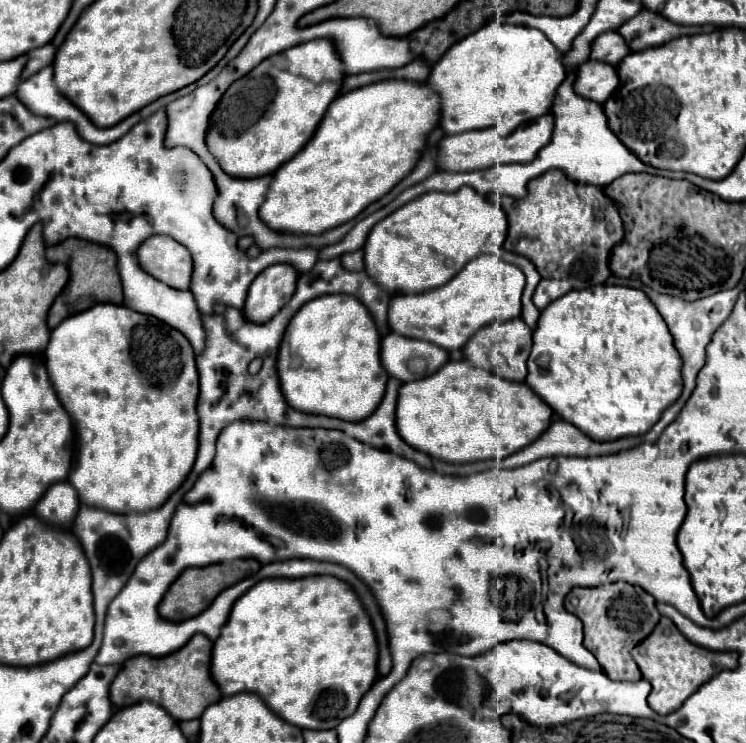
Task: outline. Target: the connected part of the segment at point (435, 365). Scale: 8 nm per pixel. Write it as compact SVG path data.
M387 334L381 340L381 364L385 372L399 382L413 382L435 374L447 362L447 352L423 340L407 340L399 334Z

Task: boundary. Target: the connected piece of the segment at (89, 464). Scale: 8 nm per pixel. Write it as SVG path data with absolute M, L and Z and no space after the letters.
M97 304L87 312L81 312L77 316L63 320L51 332L51 340L49 340L47 350L45 350L45 360L47 360L47 374L49 374L49 380L55 388L55 394L59 396L59 402L63 404L67 414L71 416L71 420L77 428L77 434L79 434L77 464L69 472L67 480L77 490L81 504L91 506L91 508L99 508L105 512L113 512L113 514L141 514L141 512L149 512L149 510L163 506L165 500L183 484L183 480L191 472L191 468L195 464L195 454L197 454L199 424L197 424L197 416L195 416L195 402L197 402L197 394L199 394L199 382L197 382L195 354L193 354L193 348L187 342L187 338L181 332L177 332L175 328L167 326L165 322L161 322L153 316L133 312L127 306Z

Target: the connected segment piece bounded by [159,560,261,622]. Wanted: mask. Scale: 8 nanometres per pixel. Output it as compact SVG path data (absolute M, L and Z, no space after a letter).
M235 560L235 562L225 562L225 564L213 564L213 566L205 566L205 568L187 568L167 590L167 594L163 596L161 604L159 604L159 614L161 618L169 620L169 622L183 622L187 618L193 618L197 614L201 614L213 600L215 596L237 584L239 580L255 574L261 568L259 562L253 560Z

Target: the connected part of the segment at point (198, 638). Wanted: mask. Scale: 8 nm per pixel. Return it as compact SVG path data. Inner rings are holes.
M195 634L179 652L169 656L151 658L151 656L135 656L127 660L111 684L111 702L115 708L125 708L137 702L153 702L161 704L177 722L195 720L203 714L203 710L221 700L221 692L211 680L211 646L213 642L203 634Z

